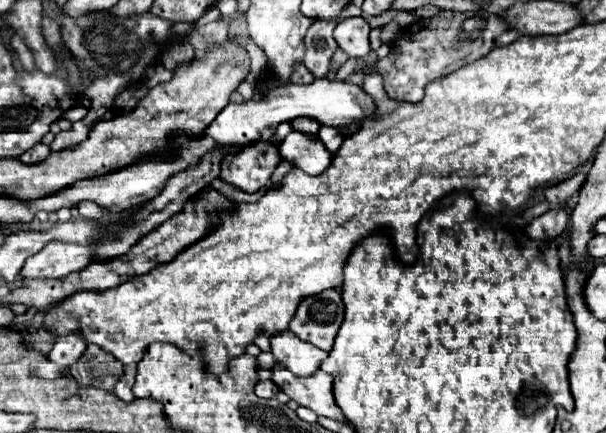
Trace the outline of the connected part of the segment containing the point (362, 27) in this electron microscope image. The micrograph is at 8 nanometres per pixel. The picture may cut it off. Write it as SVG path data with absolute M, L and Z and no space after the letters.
M345 18L335 26L333 38L349 56L363 58L369 52L369 30L365 18Z

